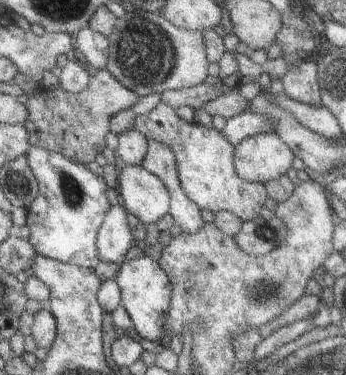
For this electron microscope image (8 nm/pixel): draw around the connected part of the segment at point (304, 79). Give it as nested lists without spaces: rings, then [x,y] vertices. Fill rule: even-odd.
[[[315,59],[297,61],[289,66],[282,78],[284,93],[299,102],[322,106],[322,90]]]

